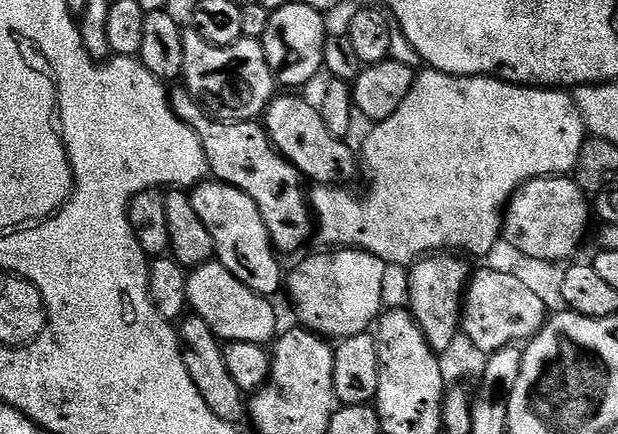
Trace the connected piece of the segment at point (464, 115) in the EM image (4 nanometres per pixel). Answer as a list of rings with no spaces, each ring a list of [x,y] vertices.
[[[424,68],[416,75],[409,95],[402,100],[398,110],[388,119],[382,119],[372,126],[368,139],[362,150],[362,174],[368,177],[368,198],[360,194],[351,194],[351,189],[343,185],[316,186],[310,194],[310,205],[318,219],[318,238],[328,248],[351,248],[365,250],[378,256],[389,267],[411,267],[422,258],[437,252],[459,252],[461,255],[488,254],[502,242],[502,215],[512,195],[529,182],[531,178],[547,178],[549,176],[568,176],[575,171],[578,152],[582,152],[582,144],[586,131],[582,124],[582,116],[574,104],[571,93],[560,88],[541,88],[538,86],[516,86],[512,82],[501,82],[499,77],[463,78],[457,74],[443,74],[440,70]]]

